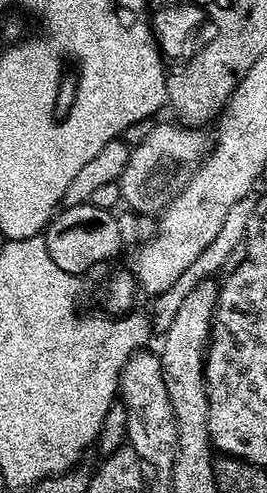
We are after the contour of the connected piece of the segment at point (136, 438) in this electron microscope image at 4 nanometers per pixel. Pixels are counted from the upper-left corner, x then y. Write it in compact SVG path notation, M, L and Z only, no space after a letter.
M150 349L134 352L122 370L122 380L118 382L120 402L126 411L126 437L128 446L138 454L147 468L155 467L158 471L169 472L174 465L174 454L178 451L178 430L176 413L172 413L172 401L168 401L168 389L164 389L162 360Z

